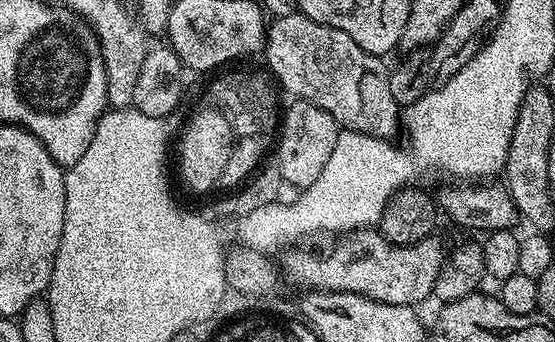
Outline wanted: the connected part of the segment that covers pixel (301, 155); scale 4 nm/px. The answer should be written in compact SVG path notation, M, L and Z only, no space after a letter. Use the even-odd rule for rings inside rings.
M294 100L292 104L293 106L289 110L284 110L283 120L279 125L281 142L277 145L275 168L282 173L282 179L286 186L294 185L294 190L300 191L311 187L311 183L315 183L315 179L319 179L319 175L323 175L323 167L327 167L327 159L331 159L331 151L335 151L335 139L339 132L339 126L335 118L327 115L327 111L323 111L311 103Z

